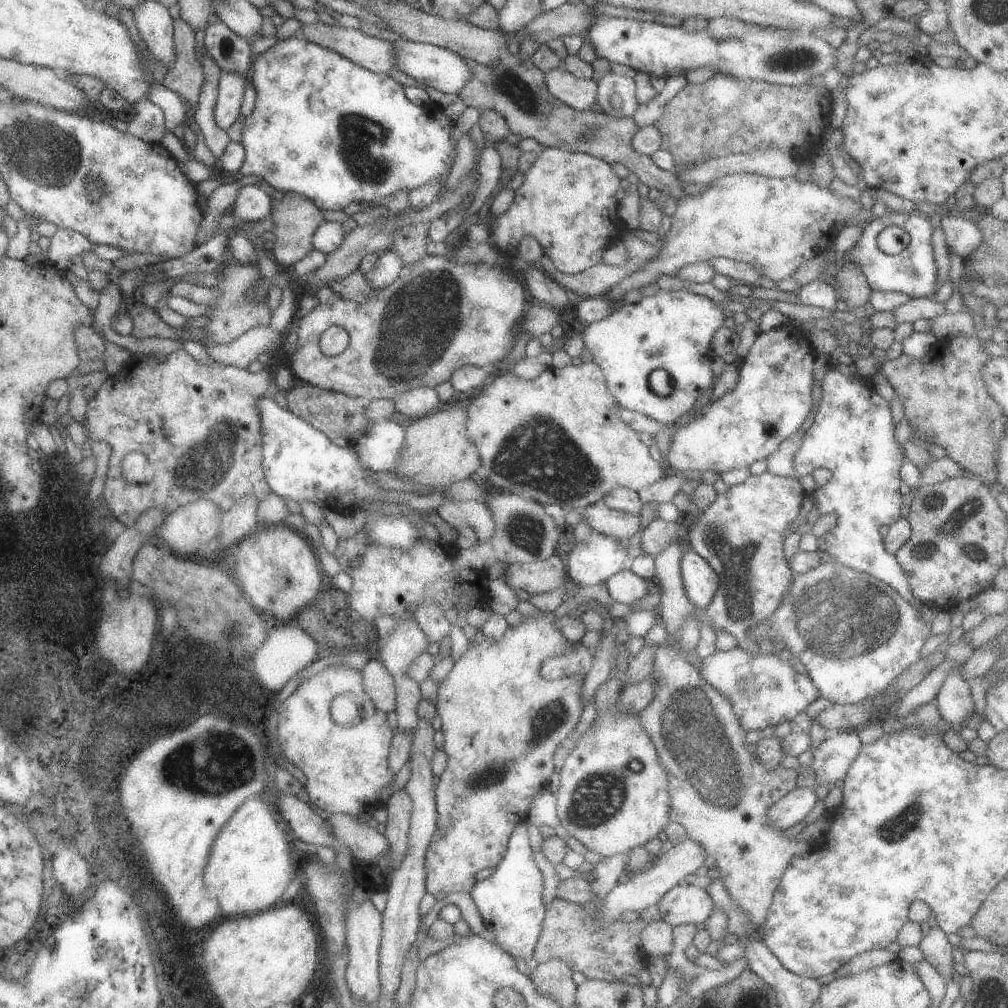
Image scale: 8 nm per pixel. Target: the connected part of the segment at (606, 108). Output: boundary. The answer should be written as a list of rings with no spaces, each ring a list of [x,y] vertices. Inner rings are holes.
[[[608,72],[596,80],[596,101],[603,113],[614,117],[633,117],[639,103],[633,78]]]

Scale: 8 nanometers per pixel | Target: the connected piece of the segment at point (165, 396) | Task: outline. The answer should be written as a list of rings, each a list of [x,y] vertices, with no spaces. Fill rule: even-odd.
[[[182,347],[172,354],[161,354],[160,357],[157,354],[140,356],[136,361],[129,364],[123,374],[115,377],[106,376],[102,381],[99,388],[96,389],[96,396],[92,400],[88,401],[85,412],[85,423],[88,426],[87,436],[92,440],[104,440],[106,444],[110,444],[110,458],[108,460],[108,470],[106,472],[106,480],[104,483],[103,493],[106,500],[105,505],[112,512],[115,520],[119,522],[120,528],[133,527],[140,515],[146,512],[148,509],[165,509],[168,512],[178,510],[179,506],[186,506],[186,503],[198,499],[208,499],[220,506],[223,514],[236,505],[236,502],[246,496],[246,494],[252,494],[255,502],[260,503],[271,492],[268,484],[265,482],[262,467],[262,422],[260,422],[260,412],[258,412],[258,400],[260,398],[266,398],[269,394],[272,380],[275,377],[272,376],[269,367],[265,367],[260,372],[249,372],[247,369],[240,369],[231,365],[219,365],[218,363],[212,363],[211,365],[205,365],[200,361],[195,360],[192,355],[189,355]],[[130,453],[142,453],[148,458],[150,466],[153,468],[153,474],[150,477],[150,482],[144,482],[144,484],[132,485],[130,481],[126,480],[123,475],[121,464],[124,460],[124,456]]]

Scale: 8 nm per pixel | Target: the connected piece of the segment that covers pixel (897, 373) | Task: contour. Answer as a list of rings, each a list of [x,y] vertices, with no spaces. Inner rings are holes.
[[[958,336],[958,338],[942,338],[942,340],[938,339],[936,344],[922,356],[922,358],[918,358],[918,360],[914,360],[914,358],[909,358],[908,356],[901,355],[899,358],[884,361],[883,365],[880,368],[883,375],[886,377],[886,380],[892,385],[894,391],[900,396],[900,400],[902,400],[903,407],[903,416],[906,416],[906,420],[910,422],[910,428],[912,431],[918,430],[920,434],[924,434],[924,436],[928,436],[934,444],[938,444],[940,448],[944,448],[946,450],[946,454],[948,454],[949,458],[952,458],[956,464],[960,464],[966,472],[970,472],[974,474],[974,477],[978,476],[979,480],[982,480],[987,485],[993,487],[995,491],[1000,489],[997,488],[998,483],[996,483],[996,462],[994,462],[994,458],[996,458],[996,442],[998,442],[998,438],[1007,432],[1006,430],[1006,418],[1004,418],[1004,414],[1002,414],[1002,408],[1000,406],[996,406],[996,402],[992,400],[992,396],[988,394],[988,390],[986,390],[986,384],[984,384],[984,380],[982,380],[982,366],[984,366],[984,362],[988,358],[992,356],[988,354],[985,350],[985,339],[980,336],[972,336],[969,338],[962,338],[962,336]]]

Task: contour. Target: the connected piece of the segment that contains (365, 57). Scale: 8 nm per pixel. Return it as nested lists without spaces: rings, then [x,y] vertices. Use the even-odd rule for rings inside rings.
[[[330,20],[320,24],[304,24],[298,35],[308,40],[308,42],[314,42],[315,44],[320,44],[320,46],[326,46],[326,48],[330,48],[334,52],[338,52],[341,56],[348,58],[357,66],[370,70],[370,72],[388,73],[392,68],[398,68],[396,52],[392,42],[379,40],[374,36],[367,36],[360,30],[343,28]]]

